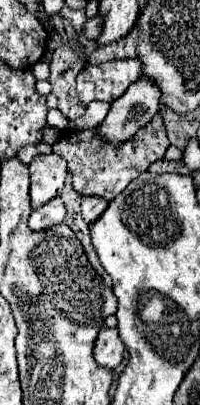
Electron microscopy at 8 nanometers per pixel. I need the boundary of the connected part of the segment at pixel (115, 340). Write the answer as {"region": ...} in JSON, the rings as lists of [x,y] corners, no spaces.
{"region":[[[103,327],[97,341],[95,341],[95,349],[93,349],[95,361],[101,367],[115,369],[123,361],[123,353],[125,353],[125,345],[123,345],[123,341],[119,337],[117,327],[113,327],[113,329]]]}

